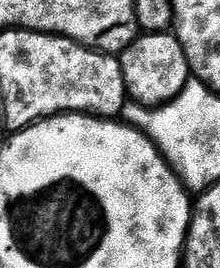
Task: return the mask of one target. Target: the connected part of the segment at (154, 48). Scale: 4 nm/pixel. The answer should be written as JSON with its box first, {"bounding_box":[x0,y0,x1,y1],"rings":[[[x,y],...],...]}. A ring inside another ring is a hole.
{"bounding_box":[119,33,191,107],"rings":[[[173,33],[138,34],[137,40],[126,51],[121,52],[119,58],[128,98],[142,107],[160,107],[170,103],[189,84],[191,78],[189,58]]]}

